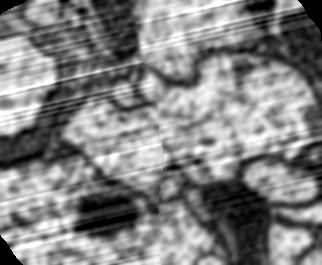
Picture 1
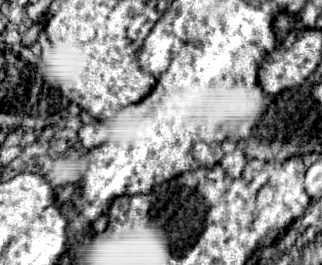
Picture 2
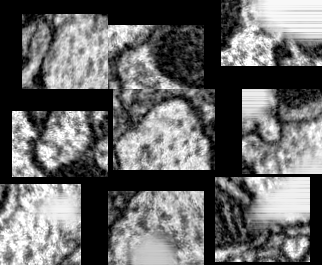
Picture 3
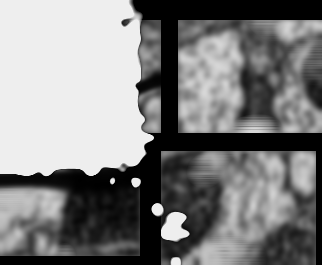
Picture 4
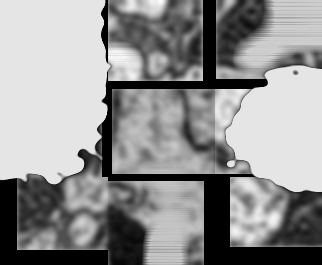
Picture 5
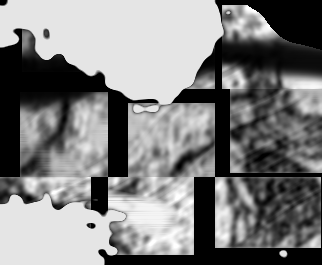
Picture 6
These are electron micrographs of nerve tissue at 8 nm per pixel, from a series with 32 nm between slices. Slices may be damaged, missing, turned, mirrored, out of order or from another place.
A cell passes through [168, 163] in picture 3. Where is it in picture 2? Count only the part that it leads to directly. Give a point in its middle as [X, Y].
[14, 234]

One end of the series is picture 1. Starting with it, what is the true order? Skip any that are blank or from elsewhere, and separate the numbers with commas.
1, 2, 3, 6, 5, 4

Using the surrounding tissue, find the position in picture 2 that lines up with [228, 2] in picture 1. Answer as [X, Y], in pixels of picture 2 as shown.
[106, 13]

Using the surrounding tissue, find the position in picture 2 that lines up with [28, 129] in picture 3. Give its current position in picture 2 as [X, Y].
[264, 38]

